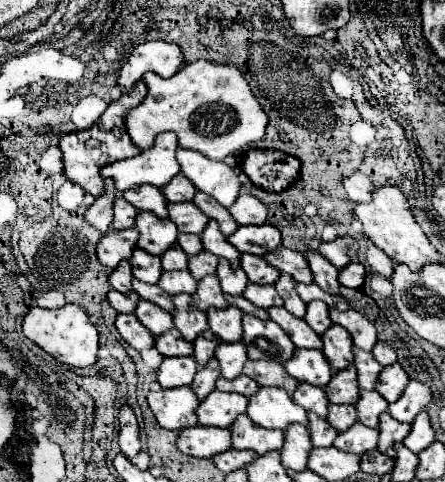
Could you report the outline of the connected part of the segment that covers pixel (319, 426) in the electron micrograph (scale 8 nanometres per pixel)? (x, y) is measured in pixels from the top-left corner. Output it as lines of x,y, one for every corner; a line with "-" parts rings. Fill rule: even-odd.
313,411
307,413
307,419
309,419
309,435
313,447
333,445
333,439
339,435
339,431
329,427
329,423
325,423
325,419
321,419
319,415
313,415

